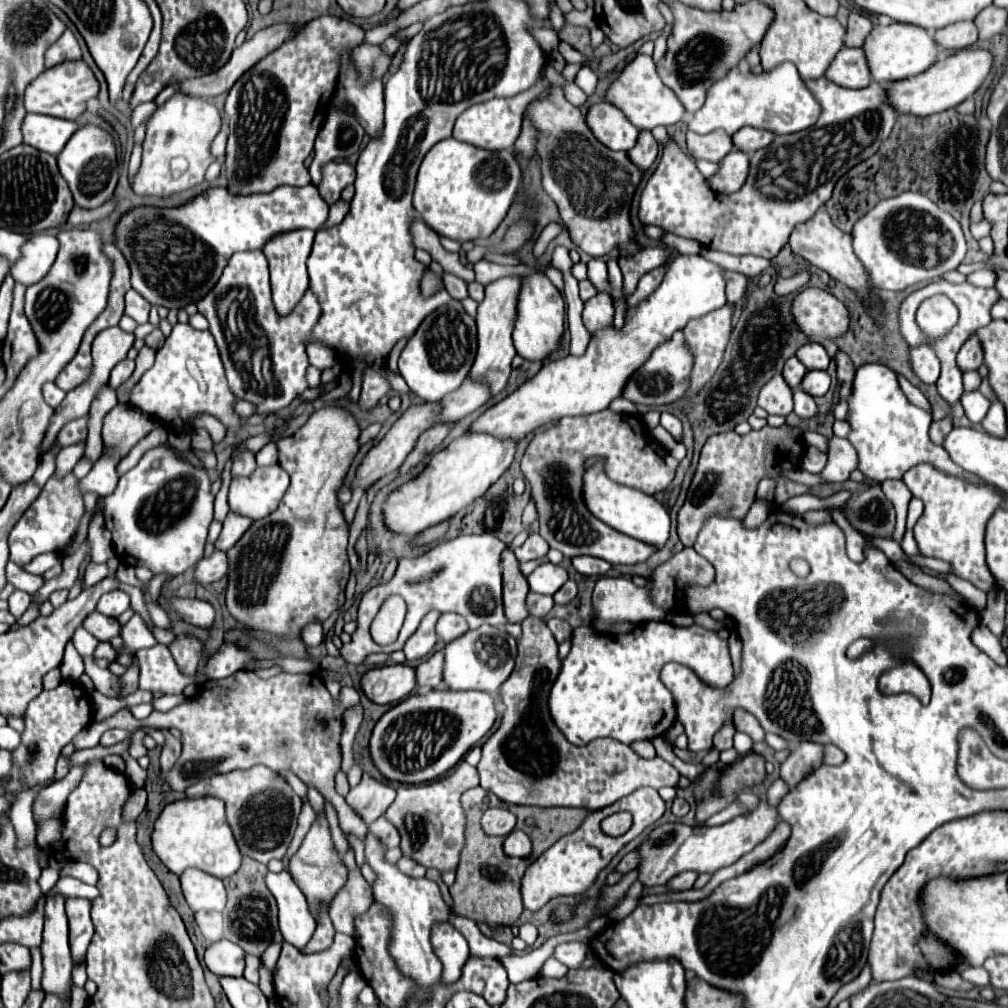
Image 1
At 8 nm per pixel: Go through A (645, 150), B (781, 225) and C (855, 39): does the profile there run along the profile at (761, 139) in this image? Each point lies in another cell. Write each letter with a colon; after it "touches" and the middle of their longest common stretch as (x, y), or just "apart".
A: apart
B: touches (764, 147)
C: apart

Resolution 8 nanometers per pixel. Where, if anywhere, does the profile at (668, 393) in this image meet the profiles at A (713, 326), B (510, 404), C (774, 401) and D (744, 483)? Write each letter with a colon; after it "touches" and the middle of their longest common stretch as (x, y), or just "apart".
A: touches (691, 357)
B: touches (648, 358)
C: apart
D: apart

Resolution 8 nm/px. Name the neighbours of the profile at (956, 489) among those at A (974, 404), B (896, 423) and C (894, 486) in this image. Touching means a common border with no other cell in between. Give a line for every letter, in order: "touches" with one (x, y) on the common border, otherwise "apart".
A: apart
B: touches (943, 471)
C: touches (908, 487)

